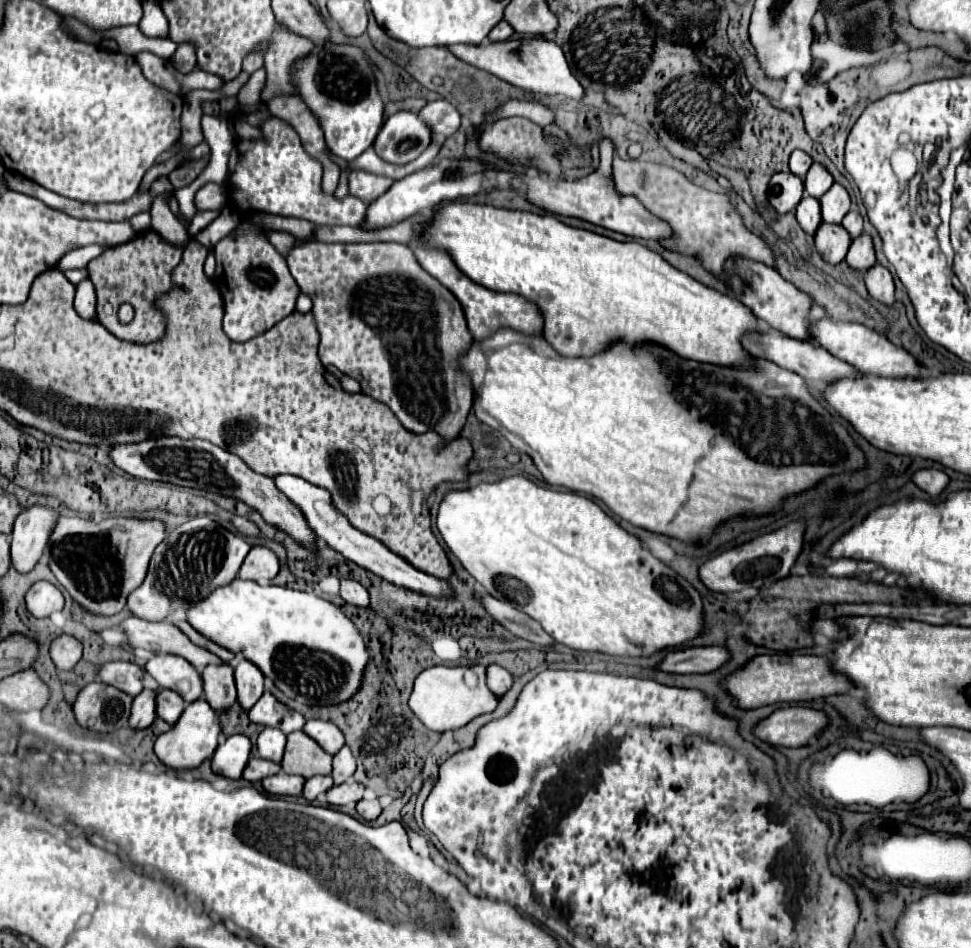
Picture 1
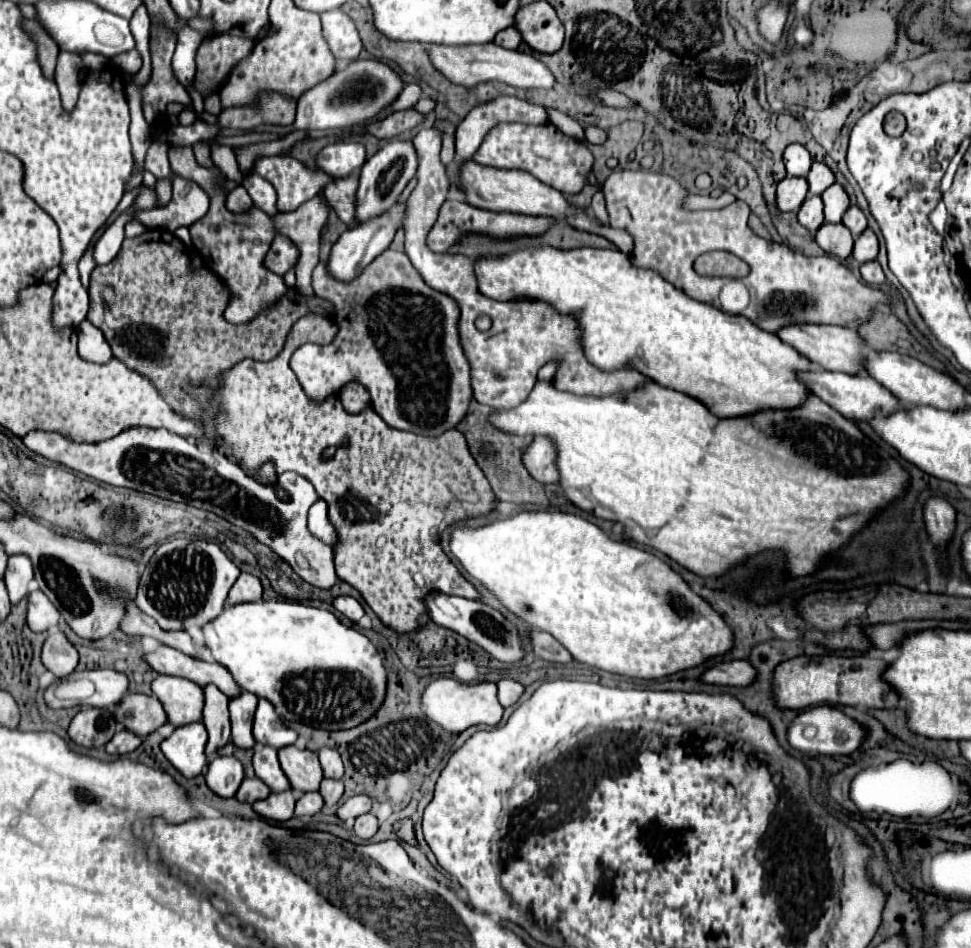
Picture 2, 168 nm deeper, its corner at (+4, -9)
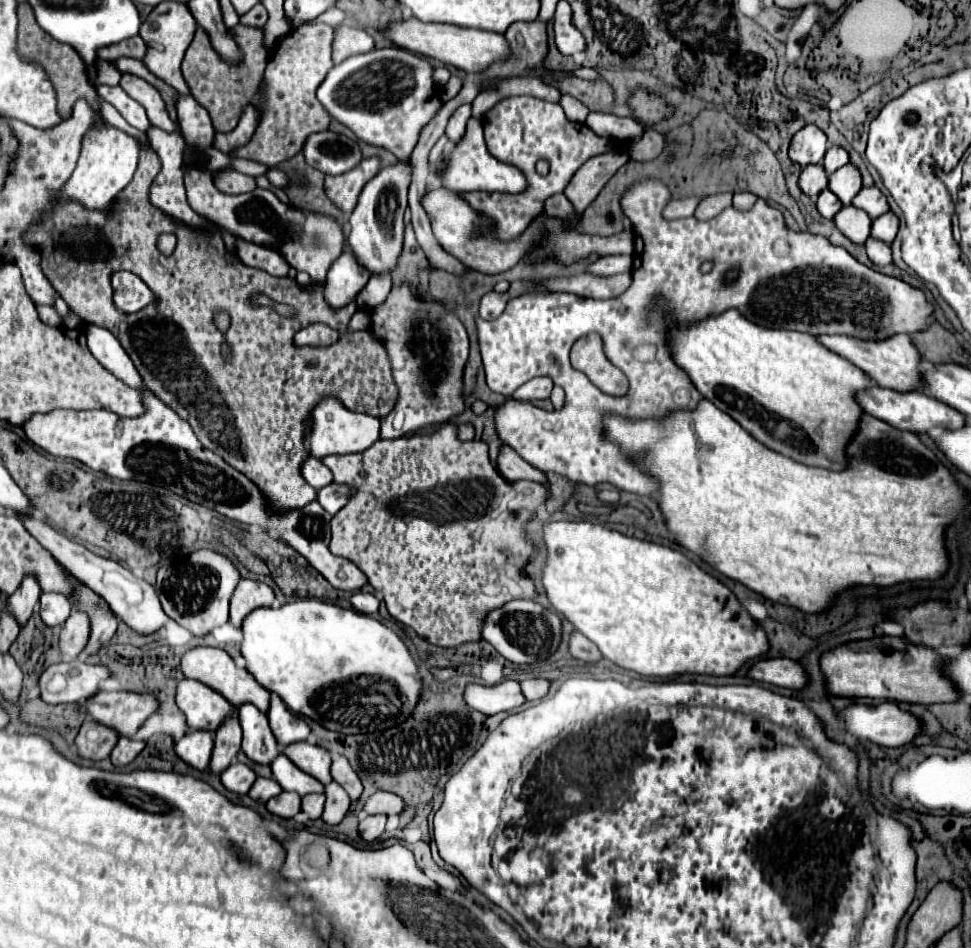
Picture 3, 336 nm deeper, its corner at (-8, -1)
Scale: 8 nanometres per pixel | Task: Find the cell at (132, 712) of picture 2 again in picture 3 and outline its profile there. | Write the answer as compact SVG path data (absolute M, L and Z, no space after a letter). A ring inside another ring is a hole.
M97 691L83 705L85 715L107 727L113 727L119 735L135 735L143 721L157 711L157 699L153 695L137 695L129 691Z

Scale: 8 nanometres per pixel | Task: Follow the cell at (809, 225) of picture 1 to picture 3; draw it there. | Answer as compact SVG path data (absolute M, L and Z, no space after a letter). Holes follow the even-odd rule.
M829 189L821 191L821 195L817 199L817 209L825 219L833 219L841 211L841 207L843 207L843 203L833 195L833 191L829 191Z

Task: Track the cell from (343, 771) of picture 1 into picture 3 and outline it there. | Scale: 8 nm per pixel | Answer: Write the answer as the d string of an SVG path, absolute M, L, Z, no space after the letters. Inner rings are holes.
M333 781L325 787L325 797L327 797L327 801L325 801L325 809L323 809L321 819L327 825L339 825L349 811L349 805L351 805L349 795L345 791L341 791L341 787Z

